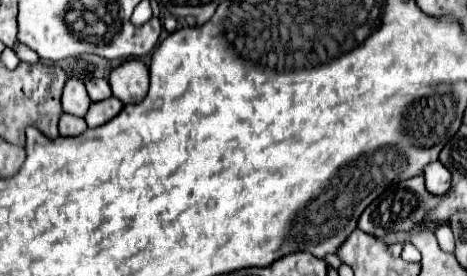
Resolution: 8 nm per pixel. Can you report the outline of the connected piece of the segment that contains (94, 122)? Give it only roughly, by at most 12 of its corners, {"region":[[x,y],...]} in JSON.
{"region":[[116,97],[92,103],[84,119],[100,127],[116,117],[122,103]]}

